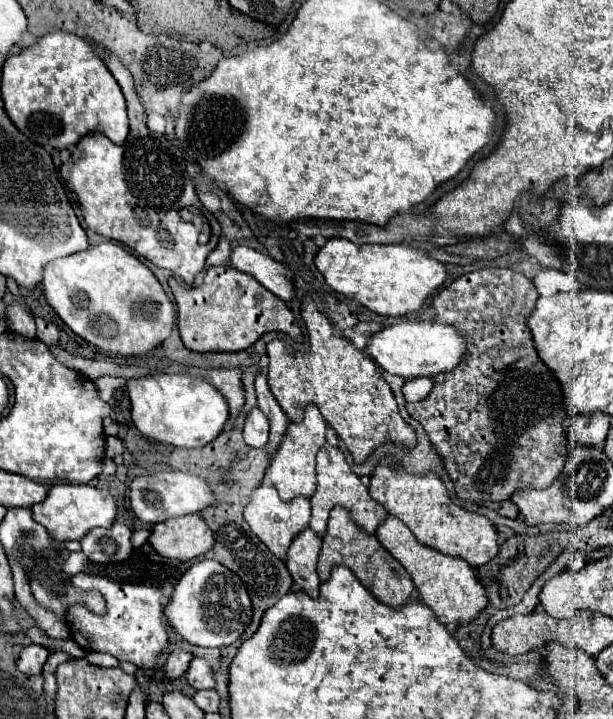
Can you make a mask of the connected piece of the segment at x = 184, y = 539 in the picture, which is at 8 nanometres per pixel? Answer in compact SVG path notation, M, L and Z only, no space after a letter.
M198 513L156 523L148 541L162 557L180 561L200 557L214 547L212 529Z

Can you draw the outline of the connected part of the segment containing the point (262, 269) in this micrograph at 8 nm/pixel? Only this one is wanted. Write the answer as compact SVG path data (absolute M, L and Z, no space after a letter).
M238 245L232 249L228 263L246 275L252 275L256 281L260 281L268 291L272 291L282 301L292 299L292 281L290 281L292 273L282 263L270 259L268 255Z

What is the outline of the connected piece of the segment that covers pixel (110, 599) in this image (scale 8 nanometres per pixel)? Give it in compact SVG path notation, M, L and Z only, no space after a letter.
M76 573L72 577L74 587L82 591L96 589L106 599L106 615L98 617L90 613L86 607L70 607L66 621L72 633L72 639L84 651L104 651L114 655L118 661L130 661L136 667L144 669L162 669L158 663L158 655L168 647L168 631L166 631L166 617L164 617L164 595L156 587L148 585L130 585L130 583L116 583L106 577Z

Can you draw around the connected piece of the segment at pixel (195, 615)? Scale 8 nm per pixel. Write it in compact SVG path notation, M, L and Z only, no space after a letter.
M204 559L196 565L192 565L182 575L182 579L176 583L172 599L166 605L166 617L172 623L172 627L182 635L184 641L198 645L198 647L226 647L226 645L234 643L236 639L240 639L244 629L250 625L252 601L248 597L248 589L244 585L244 581L234 571L230 571L228 567L224 567L222 563L218 563L214 559Z

